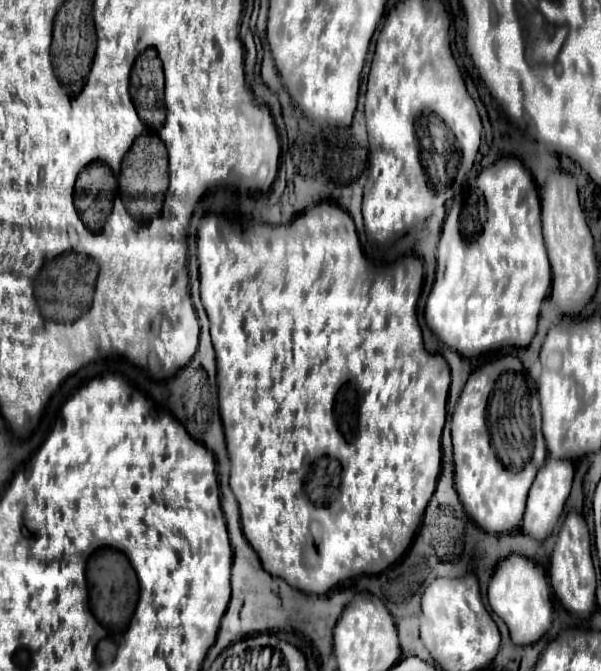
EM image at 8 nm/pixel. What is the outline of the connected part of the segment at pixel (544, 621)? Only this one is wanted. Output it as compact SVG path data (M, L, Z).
M510 556L502 560L488 586L490 608L504 620L510 630L510 638L518 646L530 646L538 642L552 628L552 600L546 574L524 556Z

